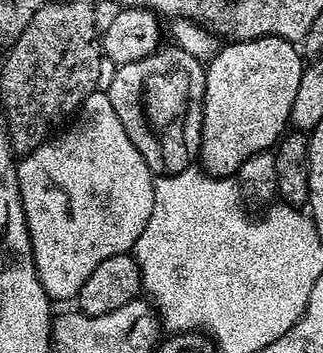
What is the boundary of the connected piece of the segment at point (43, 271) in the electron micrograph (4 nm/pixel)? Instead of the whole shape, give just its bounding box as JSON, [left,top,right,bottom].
[17,90,155,302]

